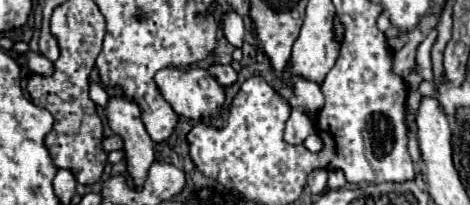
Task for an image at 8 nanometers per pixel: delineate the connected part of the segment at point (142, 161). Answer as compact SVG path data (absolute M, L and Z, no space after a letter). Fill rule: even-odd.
M122 95L122 97L110 97L104 107L104 113L112 131L124 139L128 173L134 185L140 189L154 161L152 139L142 123L140 107Z

